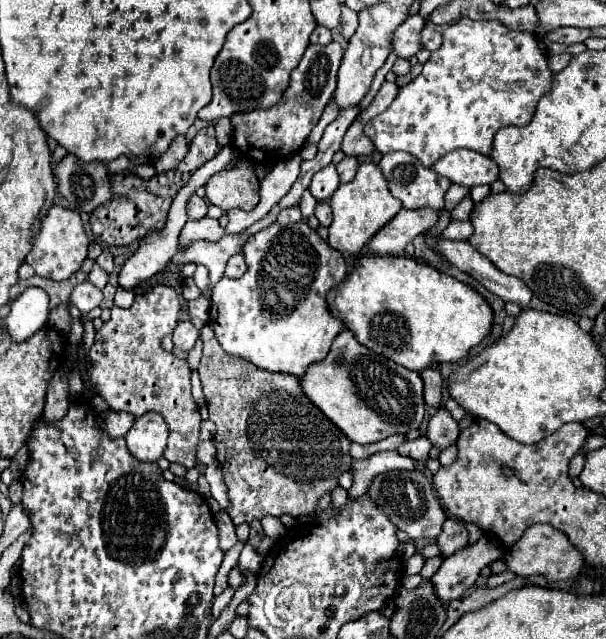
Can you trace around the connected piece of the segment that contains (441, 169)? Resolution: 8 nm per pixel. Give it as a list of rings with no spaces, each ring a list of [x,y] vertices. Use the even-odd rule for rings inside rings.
[[[452,150],[442,156],[432,170],[440,176],[446,176],[450,182],[460,186],[478,186],[478,184],[492,184],[498,180],[498,164],[490,156],[476,154],[472,150]]]

